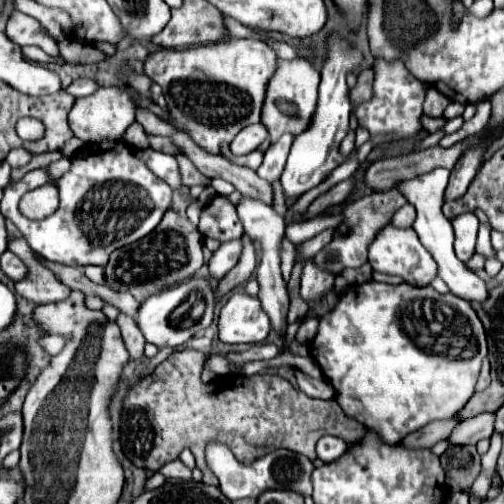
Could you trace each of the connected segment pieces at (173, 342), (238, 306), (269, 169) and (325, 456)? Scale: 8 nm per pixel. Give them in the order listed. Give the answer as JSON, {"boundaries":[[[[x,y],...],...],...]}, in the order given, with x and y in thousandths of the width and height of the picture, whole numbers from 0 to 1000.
{"boundaries":[[[[381,548],[349,571],[333,571],[317,583],[302,583],[278,607],[270,639],[274,639],[290,679],[310,683],[313,690],[329,690],[329,687],[349,690],[349,687],[361,687],[369,675],[377,675],[389,659],[417,647],[417,639],[425,631],[425,611],[429,611],[429,595],[425,595],[425,571],[421,571],[417,552]]],[[[480,575],[464,579],[437,615],[433,671],[444,683],[516,683],[536,655],[536,635],[516,595]]],[[[563,266],[548,286],[536,286],[524,302],[524,321],[520,329],[512,333],[512,349],[528,353],[532,361],[548,357],[560,337],[563,337],[563,325],[567,325],[567,313],[571,313],[571,302],[575,302],[575,290],[579,290],[579,278],[583,270],[571,270]]],[[[643,865],[643,869],[631,873],[627,897],[631,897],[635,913],[659,917],[659,913],[675,909],[687,897],[687,877],[675,873],[675,869],[667,869],[667,865]]]]}

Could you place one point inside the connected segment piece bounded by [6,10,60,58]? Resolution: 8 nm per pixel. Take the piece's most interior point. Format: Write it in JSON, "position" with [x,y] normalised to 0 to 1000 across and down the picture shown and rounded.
{"position":[42,58]}

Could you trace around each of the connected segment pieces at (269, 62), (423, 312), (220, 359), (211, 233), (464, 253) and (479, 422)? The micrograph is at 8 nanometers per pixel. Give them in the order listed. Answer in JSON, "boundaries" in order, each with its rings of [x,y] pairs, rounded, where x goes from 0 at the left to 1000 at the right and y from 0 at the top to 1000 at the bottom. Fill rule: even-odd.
{"boundaries":[[[[456,75],[365,99],[317,95],[286,119],[286,147],[325,179],[333,242],[421,306],[437,306],[440,286],[456,286],[484,250],[516,238],[528,167],[544,139],[548,107],[520,79],[500,75]]],[[[726,560],[726,563],[702,567],[702,571],[694,571],[694,575],[687,575],[687,579],[679,579],[671,587],[667,611],[655,623],[647,623],[647,627],[635,631],[635,651],[631,651],[631,663],[627,663],[627,671],[623,671],[623,679],[619,679],[615,690],[619,690],[619,706],[627,710],[639,742],[663,766],[663,774],[667,774],[667,798],[675,802],[675,810],[694,829],[710,833],[726,849],[738,849],[746,861],[754,861],[754,869],[762,877],[786,881],[802,865],[810,865],[813,857],[845,845],[849,837],[893,829],[897,821],[905,821],[905,817],[913,817],[921,810],[921,802],[940,782],[944,750],[952,742],[956,716],[968,702],[964,673],[964,657],[958,643],[952,643],[952,631],[944,627],[944,615],[933,607],[933,599],[925,599],[925,595],[901,587],[901,583],[873,583],[857,567],[825,571],[825,567],[813,567],[813,563],[774,567],[774,563],[758,563],[758,560]]],[[[417,702],[405,710],[405,730],[423,736],[429,744],[450,744],[456,736],[456,726],[446,708],[435,702]]],[[[429,385],[417,397],[417,405],[405,409],[405,417],[397,421],[393,456],[405,468],[425,472],[433,480],[468,476],[484,460],[476,433],[468,429],[468,409],[448,389],[437,389],[437,385]]],[[[913,425],[897,437],[901,448],[901,496],[917,520],[929,520],[940,504],[944,464],[948,464],[948,433],[940,425]]],[[[952,817],[921,837],[913,837],[893,861],[897,881],[944,881],[952,869],[972,869],[980,853],[980,817]]]]}

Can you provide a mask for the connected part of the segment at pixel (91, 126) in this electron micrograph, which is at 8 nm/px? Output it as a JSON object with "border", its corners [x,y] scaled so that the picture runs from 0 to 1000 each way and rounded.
{"border":[[[210,171],[194,175],[187,187],[171,194],[155,194],[135,226],[135,246],[151,274],[159,274],[167,286],[179,282],[202,282],[202,278],[238,278],[250,254],[270,238],[270,206],[258,194],[254,183],[242,179],[242,171]]]}

